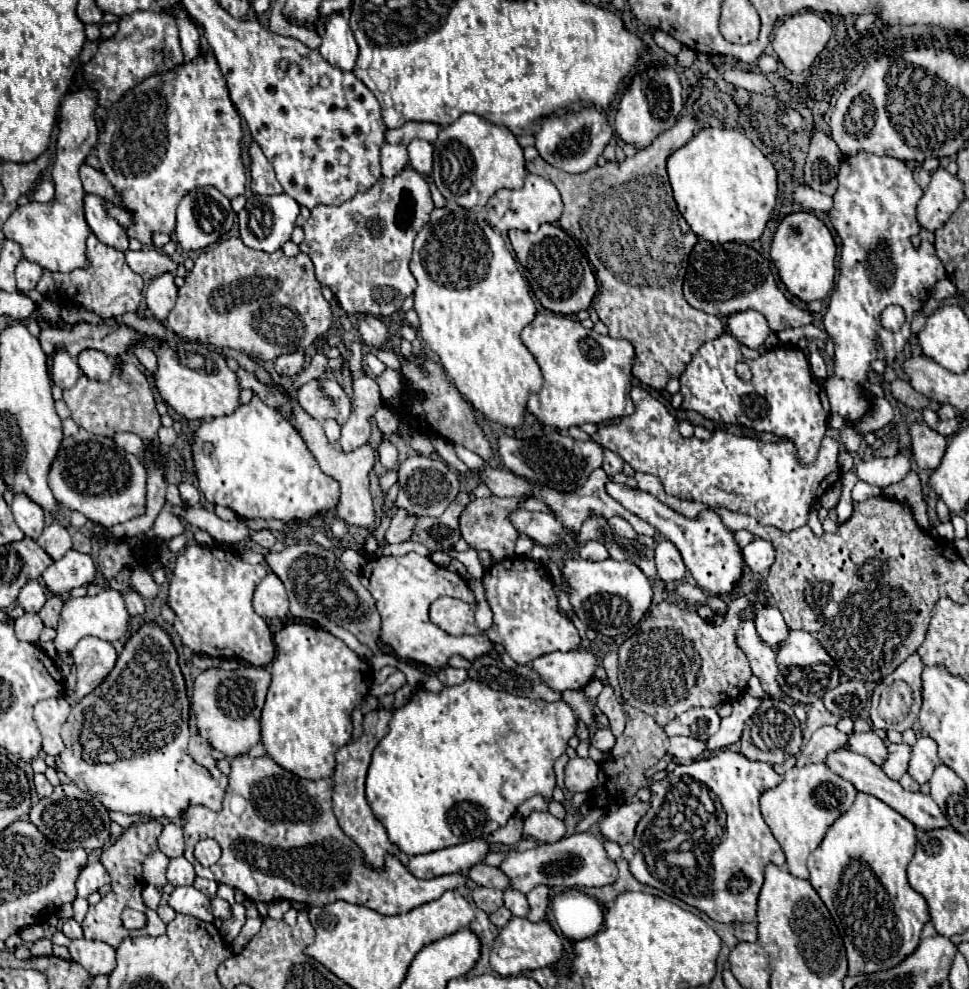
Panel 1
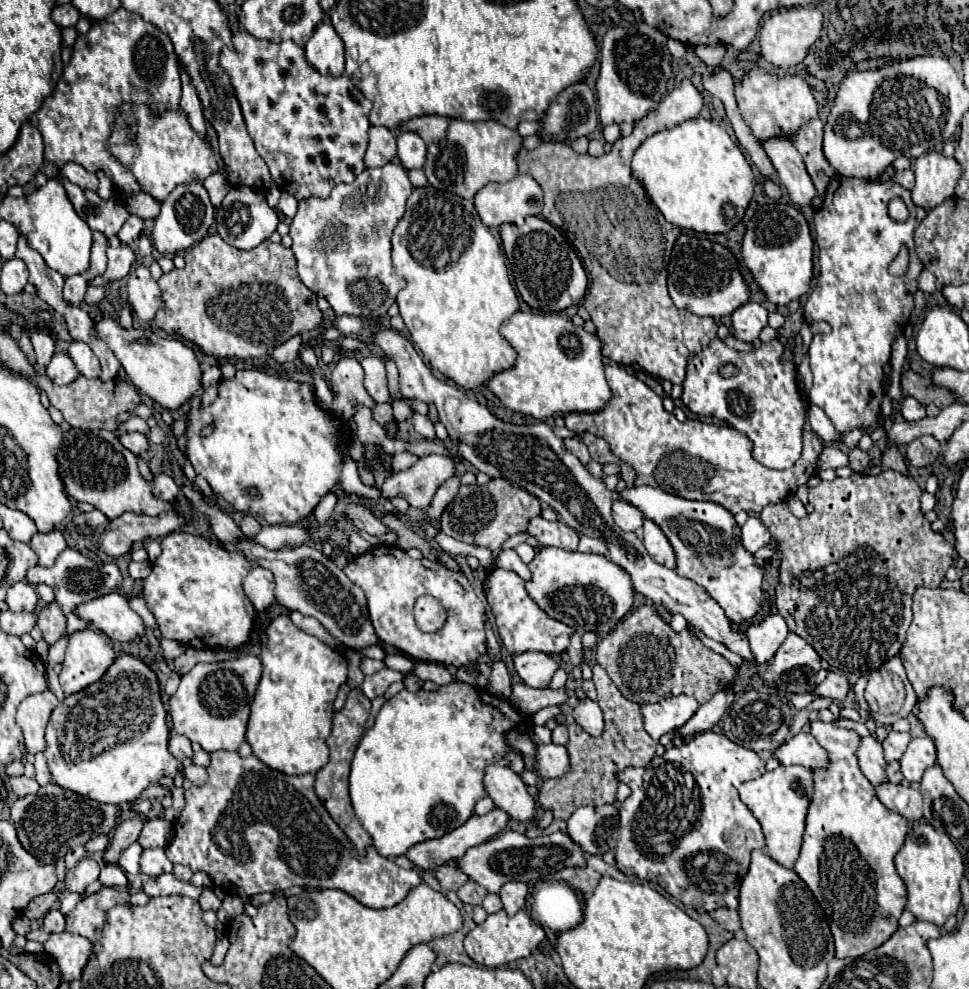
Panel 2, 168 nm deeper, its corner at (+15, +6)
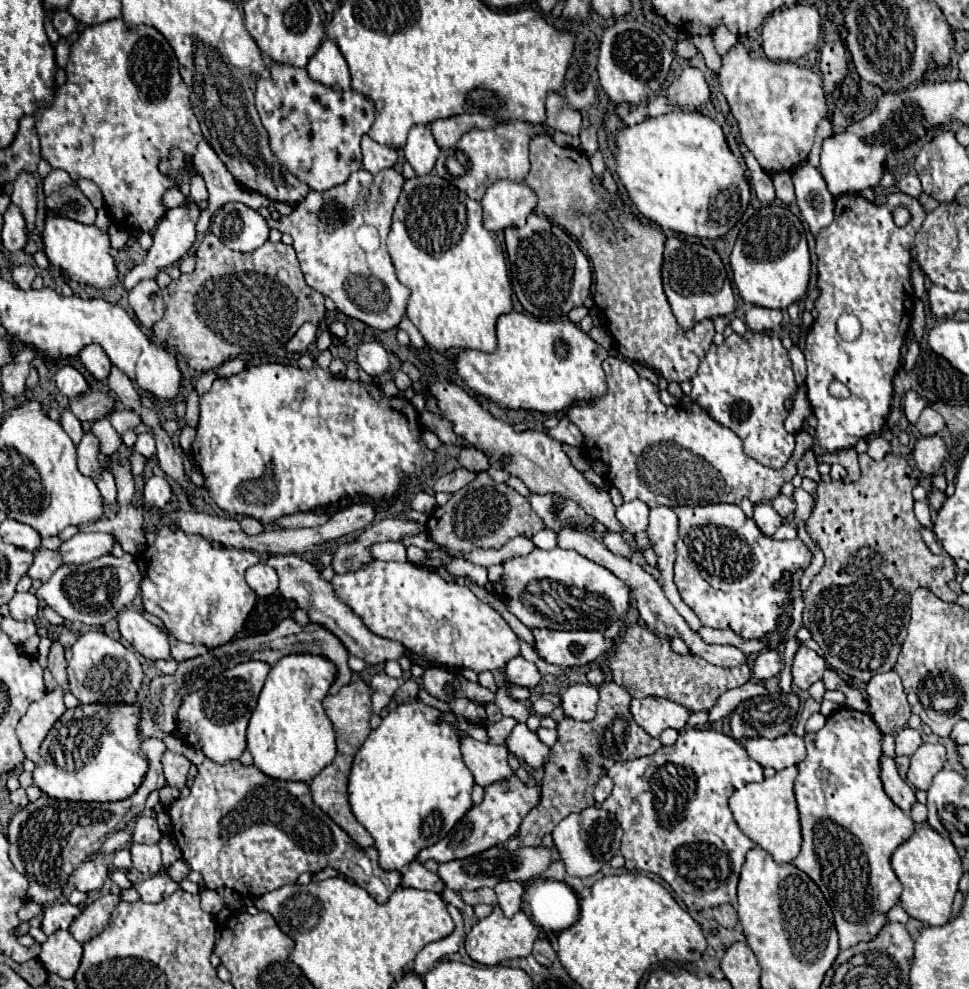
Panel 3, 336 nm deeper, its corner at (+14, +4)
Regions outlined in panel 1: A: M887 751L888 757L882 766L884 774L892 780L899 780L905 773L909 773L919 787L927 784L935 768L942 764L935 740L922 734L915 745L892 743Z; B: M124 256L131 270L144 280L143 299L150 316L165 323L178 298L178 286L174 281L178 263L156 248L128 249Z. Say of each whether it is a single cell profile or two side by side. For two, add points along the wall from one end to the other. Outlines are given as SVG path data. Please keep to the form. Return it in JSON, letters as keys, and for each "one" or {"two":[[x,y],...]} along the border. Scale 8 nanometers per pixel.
{"A":{"two":[[912,745],[907,766],[908,772]]},"B":{"two":[[173,275],[165,270],[145,284]]}}

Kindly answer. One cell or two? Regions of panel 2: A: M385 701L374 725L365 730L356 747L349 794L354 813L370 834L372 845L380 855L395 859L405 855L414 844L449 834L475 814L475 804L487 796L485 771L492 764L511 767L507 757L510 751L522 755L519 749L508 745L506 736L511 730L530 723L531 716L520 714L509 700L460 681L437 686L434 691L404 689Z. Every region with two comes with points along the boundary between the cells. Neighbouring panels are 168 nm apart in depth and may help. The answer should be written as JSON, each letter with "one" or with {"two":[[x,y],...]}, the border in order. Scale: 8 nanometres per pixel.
{"A":"one"}

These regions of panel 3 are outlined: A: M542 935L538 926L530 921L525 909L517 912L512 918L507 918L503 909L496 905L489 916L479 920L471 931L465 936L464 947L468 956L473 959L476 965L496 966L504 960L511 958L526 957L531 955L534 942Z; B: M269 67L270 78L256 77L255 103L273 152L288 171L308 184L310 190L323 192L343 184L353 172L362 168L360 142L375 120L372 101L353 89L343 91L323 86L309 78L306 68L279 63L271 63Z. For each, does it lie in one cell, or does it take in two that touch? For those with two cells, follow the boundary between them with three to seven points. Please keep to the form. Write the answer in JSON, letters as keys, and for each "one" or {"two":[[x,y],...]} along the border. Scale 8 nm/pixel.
{"A":"one","B":"one"}

